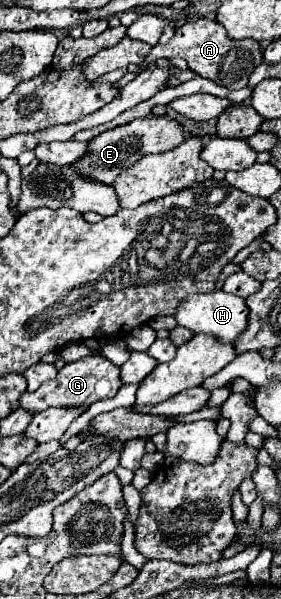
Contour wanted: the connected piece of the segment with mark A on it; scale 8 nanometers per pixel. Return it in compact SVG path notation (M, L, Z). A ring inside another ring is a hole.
M195 19L195 21L187 21L185 25L181 25L175 31L175 37L167 43L167 45L155 45L149 53L149 57L141 63L141 69L147 67L147 63L155 61L157 57L183 57L187 61L187 65L201 77L207 77L211 81L215 81L217 85L223 85L227 89L241 89L247 85L249 73L261 63L263 55L261 55L261 47L257 41L253 39L241 39L241 41L233 41L227 37L225 29L221 23L213 21L213 19Z

